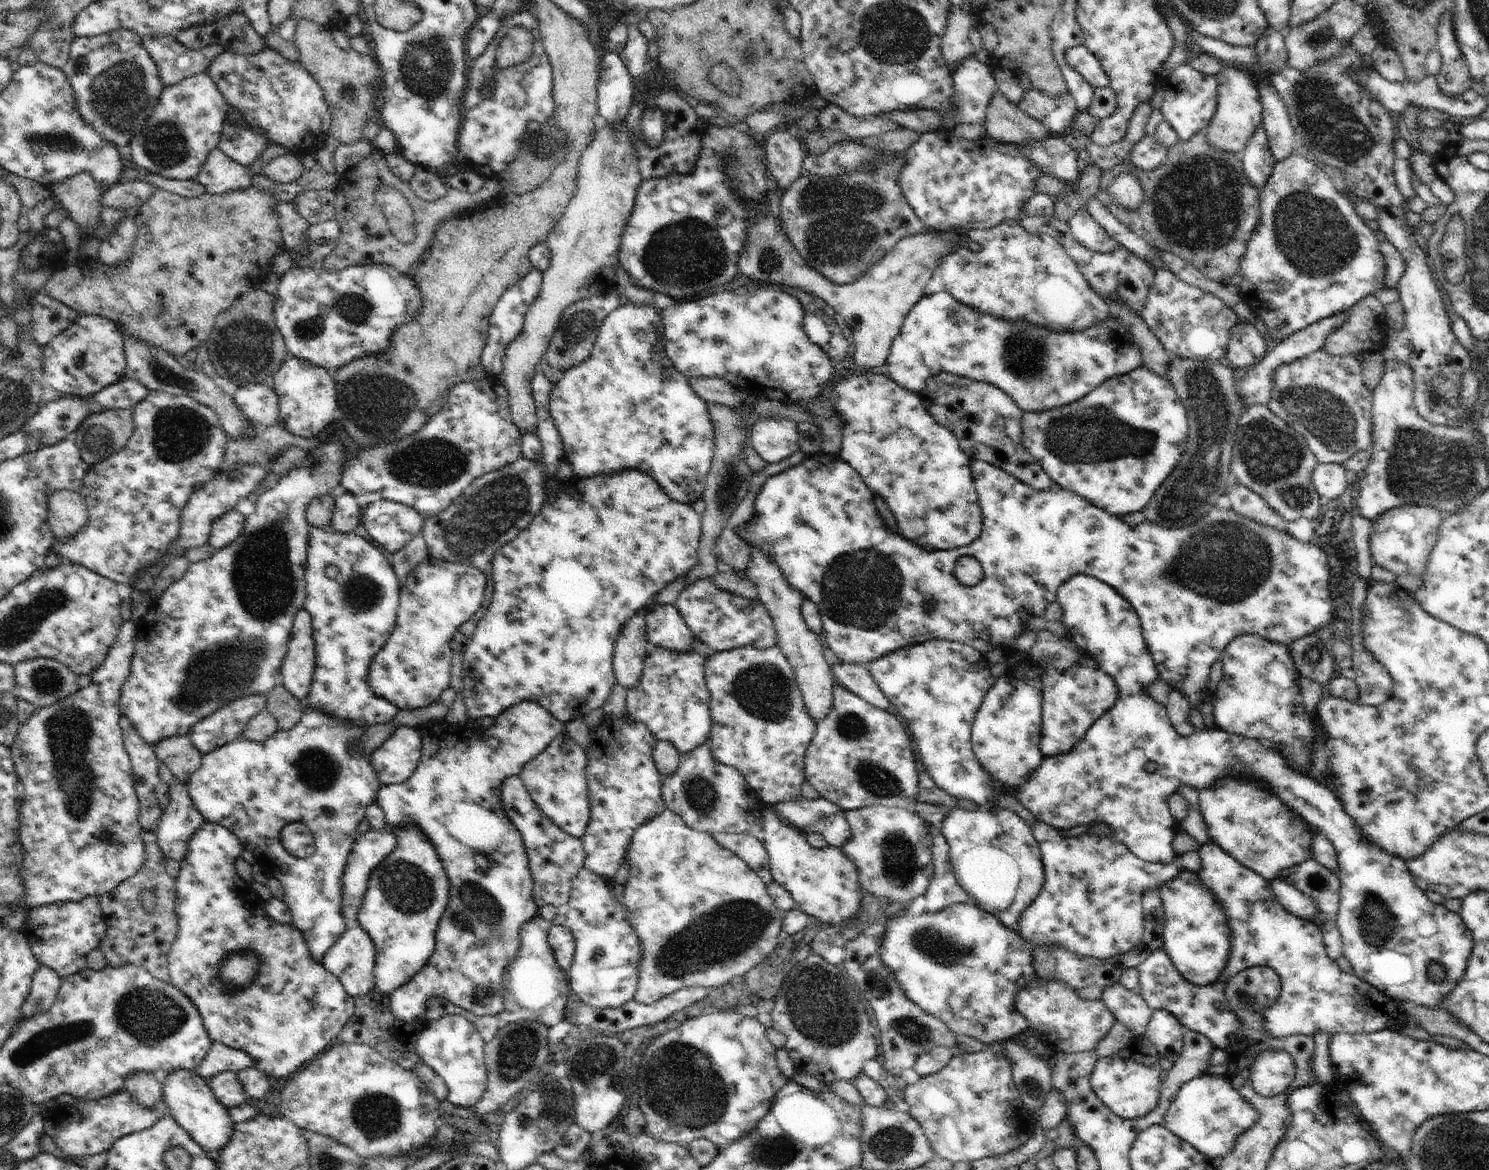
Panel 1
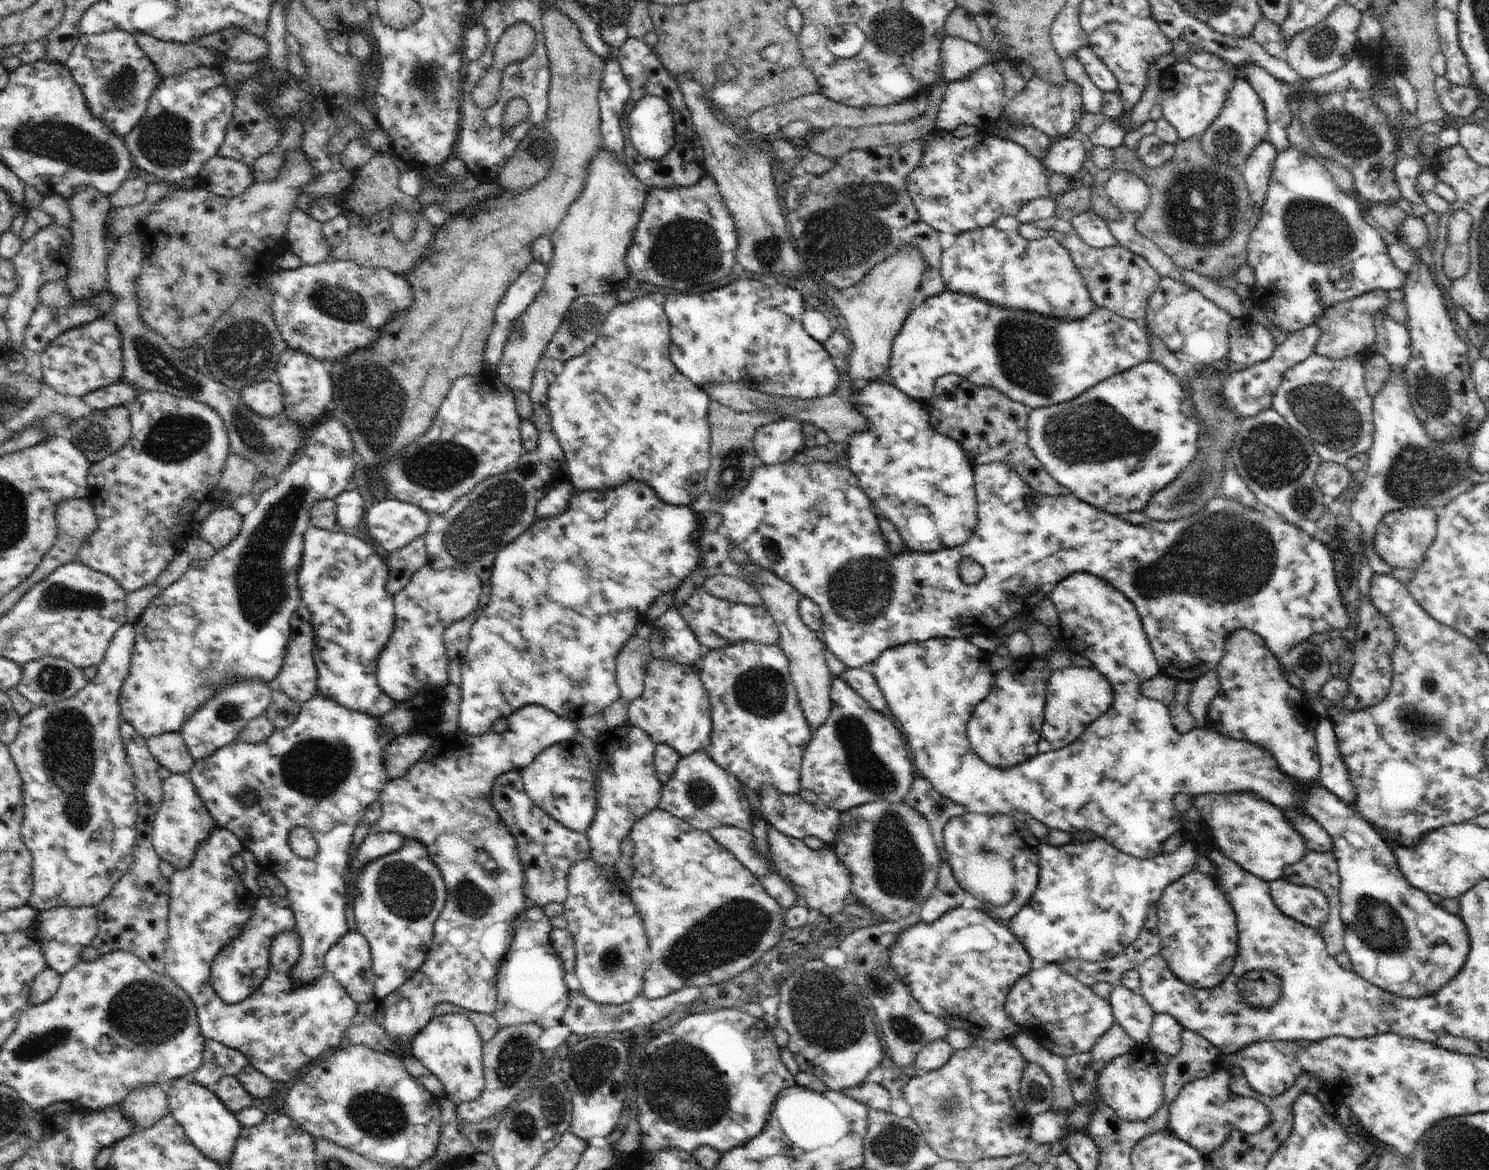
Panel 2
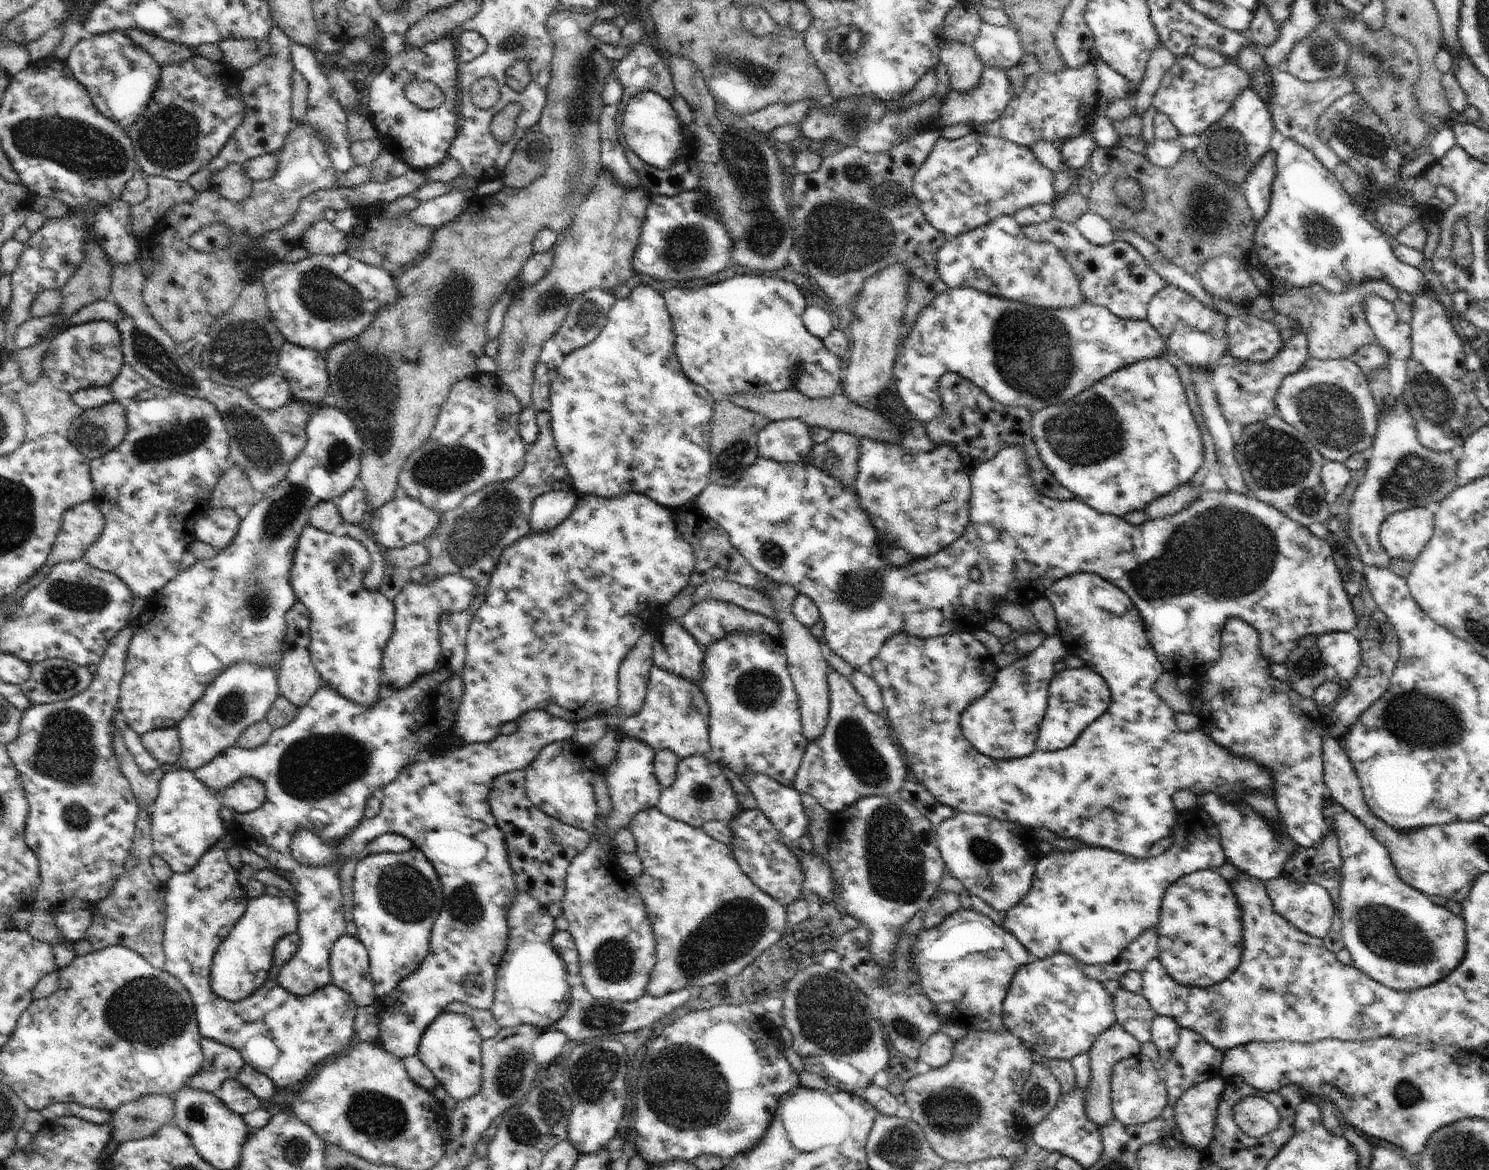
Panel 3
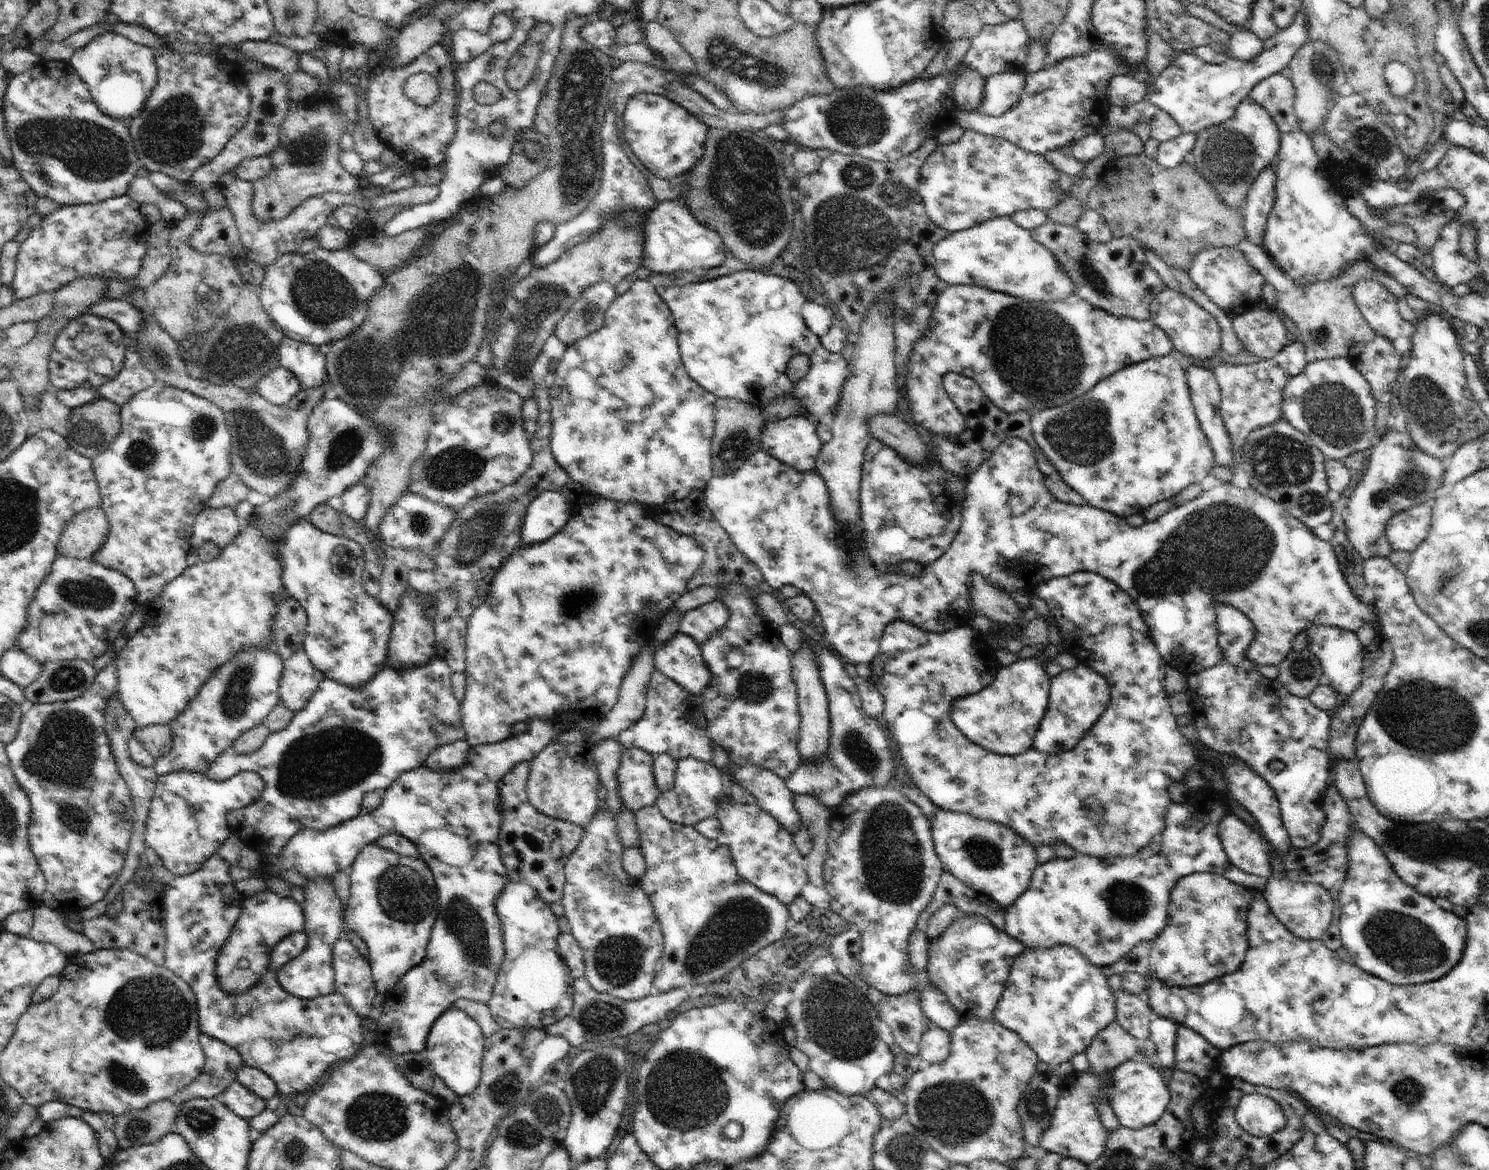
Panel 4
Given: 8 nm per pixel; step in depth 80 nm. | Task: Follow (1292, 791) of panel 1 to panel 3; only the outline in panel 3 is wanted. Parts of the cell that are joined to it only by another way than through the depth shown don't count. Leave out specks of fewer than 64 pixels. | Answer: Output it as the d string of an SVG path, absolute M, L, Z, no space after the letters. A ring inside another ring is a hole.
M1076 573L1072 576L1067 576L1055 582L1050 588L1044 591L1044 598L1048 599L1054 607L1057 616L1058 634L1062 637L1065 647L1067 648L1067 655L1079 655L1085 657L1086 666L1092 668L1108 683L1111 692L1111 703L1108 710L1097 718L1084 732L1074 741L1070 748L1060 749L1057 751L1034 751L1031 755L1012 760L998 760L990 758L989 756L980 754L973 746L964 738L961 731L960 719L962 713L974 702L977 701L983 694L988 692L988 689L994 684L996 673L999 671L997 664L993 660L990 652L974 637L972 633L954 633L951 635L928 637L921 639L915 636L901 633L891 637L884 643L880 652L869 662L868 672L872 678L880 685L882 691L882 698L887 710L888 722L892 726L892 733L897 742L906 750L906 760L908 760L910 774L914 780L924 784L924 786L940 801L940 804L946 805L950 808L955 808L960 813L981 814L996 817L998 820L1012 821L1020 823L1024 828L1032 829L1036 827L1046 827L1056 836L1060 838L1076 838L1084 840L1084 844L1092 844L1092 846L1112 848L1125 855L1132 855L1133 857L1146 858L1150 848L1170 836L1175 829L1177 823L1177 816L1179 812L1173 805L1173 796L1178 791L1190 791L1197 796L1204 793L1214 793L1219 797L1228 798L1229 795L1235 795L1237 798L1242 798L1246 792L1262 792L1270 798L1274 798L1274 786L1272 786L1272 776L1270 772L1266 772L1266 768L1262 764L1256 764L1254 760L1242 758L1228 750L1225 746L1218 744L1208 736L1207 732L1198 728L1190 732L1182 732L1175 723L1175 712L1168 707L1168 705L1160 699L1160 697L1153 692L1152 685L1158 677L1164 672L1162 664L1156 658L1154 647L1150 644L1149 634L1146 630L1144 621L1141 619L1139 610L1136 605L1130 600L1130 597L1120 590L1110 580L1104 580L1096 573ZM1331 795L1321 809L1331 823L1331 832L1337 836L1342 857L1338 908L1343 924L1343 943L1351 954L1352 966L1395 991L1415 991L1444 980L1462 962L1466 954L1467 934L1464 919L1452 914L1446 907L1432 903L1423 892L1406 884L1400 878L1388 848L1376 840L1373 832Z

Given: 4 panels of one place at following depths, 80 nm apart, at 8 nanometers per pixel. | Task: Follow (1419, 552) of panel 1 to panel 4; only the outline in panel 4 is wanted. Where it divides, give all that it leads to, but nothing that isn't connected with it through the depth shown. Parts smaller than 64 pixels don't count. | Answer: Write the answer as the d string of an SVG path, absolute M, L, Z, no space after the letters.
M1416 505L1396 513L1385 526L1385 535L1393 551L1412 554L1428 536L1432 507Z

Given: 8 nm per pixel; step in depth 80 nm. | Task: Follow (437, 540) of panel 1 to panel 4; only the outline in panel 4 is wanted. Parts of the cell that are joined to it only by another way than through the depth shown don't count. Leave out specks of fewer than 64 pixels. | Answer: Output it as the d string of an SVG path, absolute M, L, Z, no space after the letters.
M541 352L531 366L535 387L533 396L539 406L537 431L532 436L530 448L533 457L528 470L512 484L496 492L476 496L465 507L455 514L451 526L444 533L438 551L435 552L433 567L430 570L411 570L409 586L426 595L433 595L439 586L455 590L454 598L440 602L438 612L433 618L435 624L436 654L442 659L453 673L464 673L466 666L465 642L467 626L472 613L489 595L489 586L494 575L499 571L503 560L513 553L521 544L522 527L527 515L529 504L544 491L560 491L573 505L573 514L581 504L590 504L596 496L587 494L570 475L556 462L551 449L551 404L549 388L544 383L550 370L550 360L546 353Z

